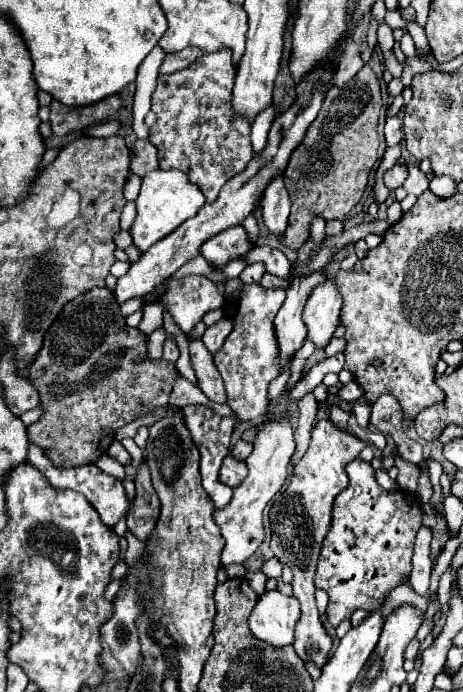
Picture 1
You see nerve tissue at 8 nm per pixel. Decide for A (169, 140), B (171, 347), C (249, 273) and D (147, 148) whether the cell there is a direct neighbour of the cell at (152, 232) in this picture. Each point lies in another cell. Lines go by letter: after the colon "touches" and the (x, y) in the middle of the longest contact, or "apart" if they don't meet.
A: touches (188, 178)
B: apart
C: apart
D: touches (148, 172)

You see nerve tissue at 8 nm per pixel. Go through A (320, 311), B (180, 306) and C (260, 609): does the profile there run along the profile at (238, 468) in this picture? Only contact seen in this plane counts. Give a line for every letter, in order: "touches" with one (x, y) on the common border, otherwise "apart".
A: apart
B: apart
C: apart

